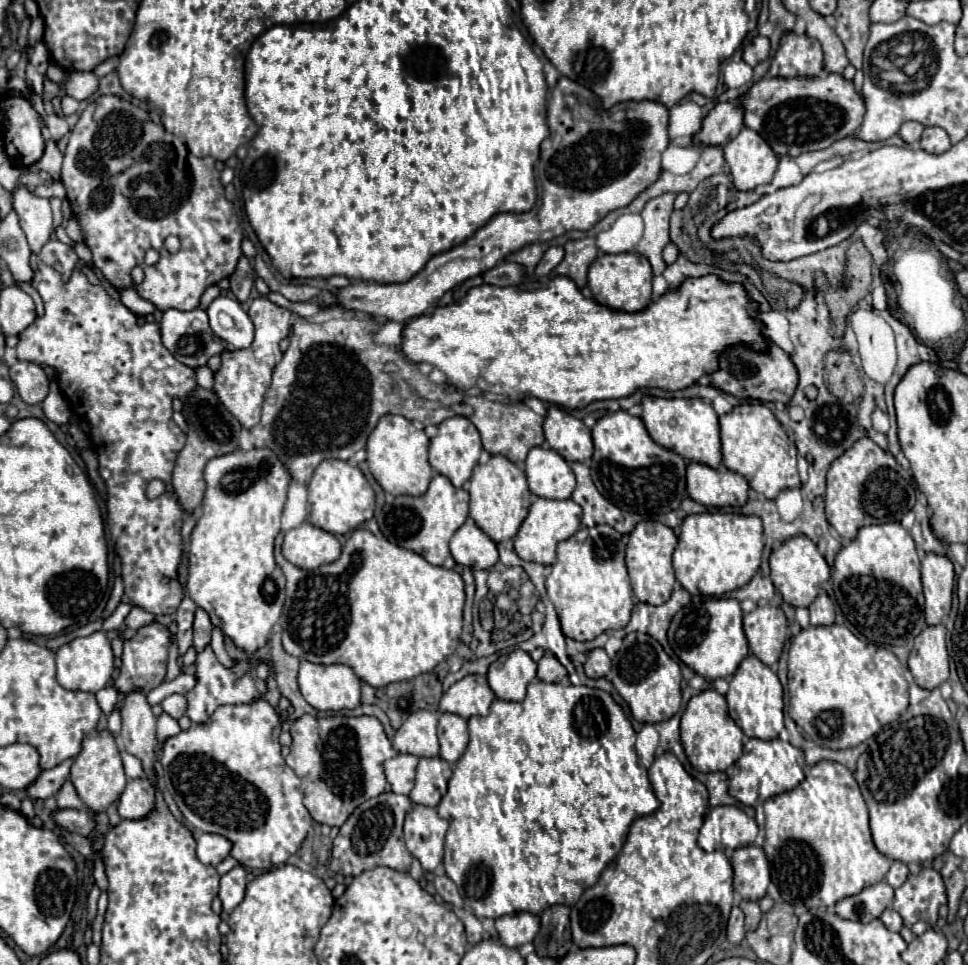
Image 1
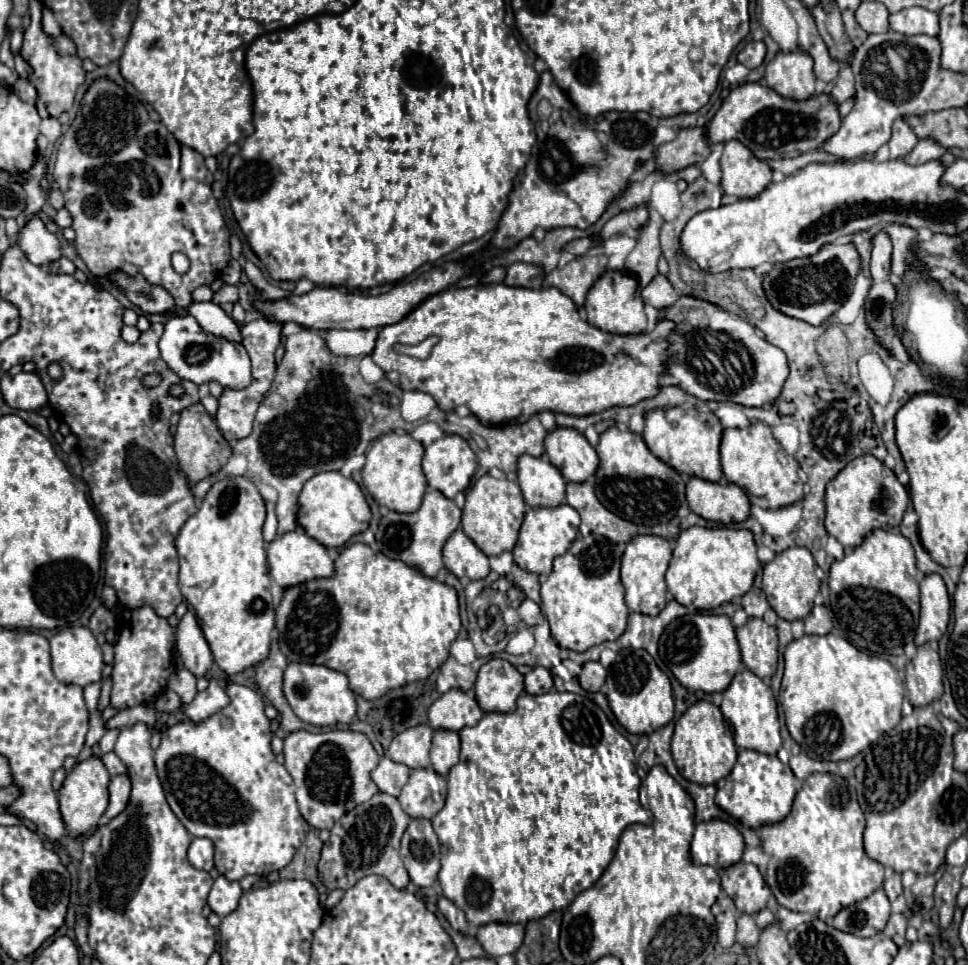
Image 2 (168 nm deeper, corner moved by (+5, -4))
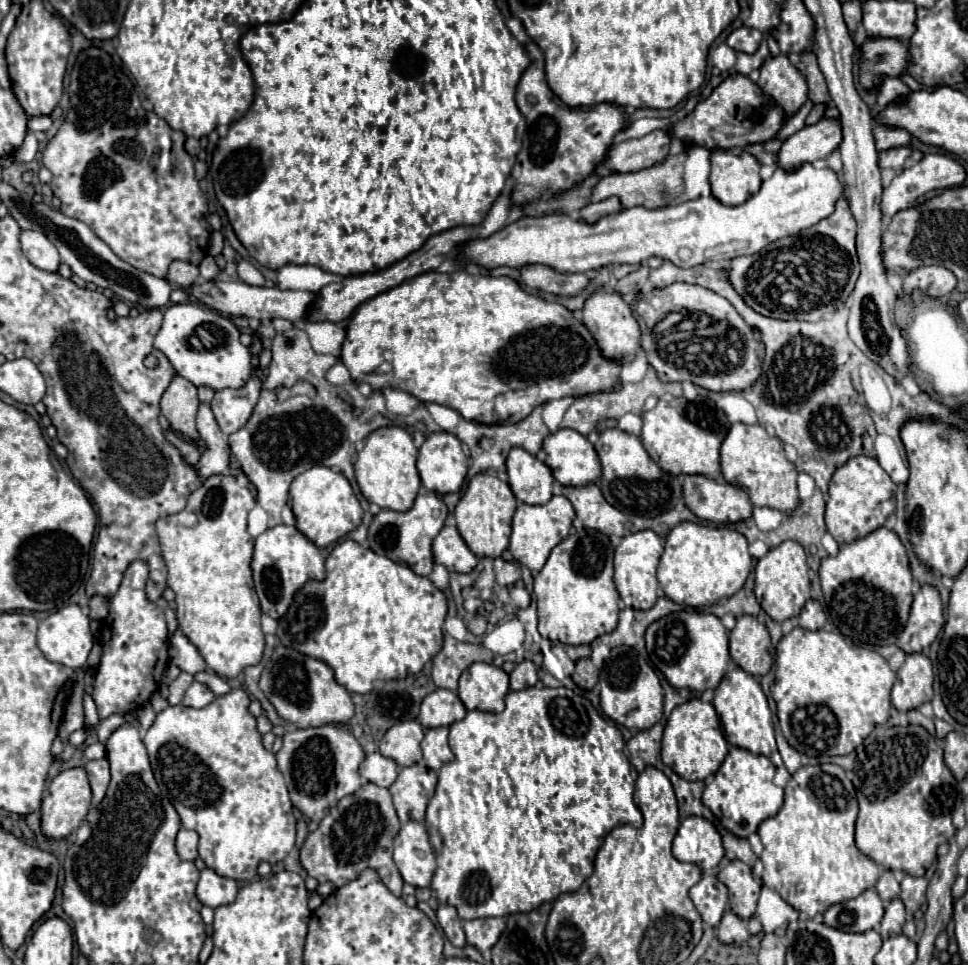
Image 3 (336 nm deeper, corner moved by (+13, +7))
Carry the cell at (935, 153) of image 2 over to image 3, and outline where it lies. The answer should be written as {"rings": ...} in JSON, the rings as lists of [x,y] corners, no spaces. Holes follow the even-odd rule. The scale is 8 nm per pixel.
{"rings":[[[903,145],[903,147],[895,147],[895,149],[887,149],[879,153],[879,165],[881,167],[889,167],[895,171],[901,171],[907,157],[911,157],[913,147],[911,145]]]}

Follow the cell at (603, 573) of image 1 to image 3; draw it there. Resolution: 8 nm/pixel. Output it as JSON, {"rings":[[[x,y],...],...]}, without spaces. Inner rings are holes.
{"rings":[[[591,529],[591,533],[587,535],[585,531],[577,531],[575,535],[569,535],[565,541],[561,541],[549,555],[545,567],[534,576],[533,583],[533,596],[537,600],[537,613],[539,613],[539,633],[551,641],[561,641],[561,643],[567,643],[567,645],[583,645],[583,643],[591,643],[595,637],[603,635],[603,633],[611,633],[617,625],[617,615],[619,615],[619,593],[615,589],[615,583],[613,583],[613,545],[609,541],[607,535]]]}

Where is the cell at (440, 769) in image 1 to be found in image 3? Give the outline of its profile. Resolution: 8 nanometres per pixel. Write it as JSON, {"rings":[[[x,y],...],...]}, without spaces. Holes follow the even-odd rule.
{"rings":[[[425,765],[401,767],[397,781],[389,787],[401,823],[407,819],[423,821],[429,799],[435,793],[437,773]]]}

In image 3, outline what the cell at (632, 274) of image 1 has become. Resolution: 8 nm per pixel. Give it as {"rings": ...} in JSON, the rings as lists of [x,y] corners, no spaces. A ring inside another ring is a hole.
{"rings":[[[597,289],[583,307],[583,323],[587,325],[587,329],[593,333],[593,337],[597,339],[597,343],[601,345],[601,353],[605,353],[605,357],[609,359],[619,359],[623,363],[631,361],[637,347],[639,347],[639,323],[633,315],[633,309],[627,301],[621,299],[621,295],[617,295],[611,289]]]}

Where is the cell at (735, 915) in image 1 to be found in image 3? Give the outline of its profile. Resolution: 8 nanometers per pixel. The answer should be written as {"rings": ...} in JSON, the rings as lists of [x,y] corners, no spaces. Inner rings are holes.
{"rings":[[[705,875],[697,885],[693,885],[689,897],[709,927],[717,927],[721,923],[727,909],[727,887],[717,881],[715,875]]]}

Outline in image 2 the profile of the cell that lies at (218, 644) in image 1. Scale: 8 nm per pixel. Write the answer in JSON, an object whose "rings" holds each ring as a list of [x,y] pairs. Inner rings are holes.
{"rings":[[[219,680],[219,684],[225,688],[225,692],[229,694],[229,704],[213,714],[211,718],[203,720],[203,722],[179,722],[179,724],[173,724],[169,726],[165,732],[163,732],[163,738],[161,738],[161,746],[155,750],[155,766],[157,766],[157,774],[161,778],[161,784],[163,784],[163,790],[165,790],[165,796],[167,796],[167,802],[171,806],[171,810],[175,812],[175,816],[181,820],[181,824],[193,834],[193,836],[203,836],[203,838],[209,838],[215,846],[215,868],[219,870],[221,876],[225,876],[227,880],[241,880],[243,876],[247,874],[271,874],[271,872],[279,872],[281,868],[285,868],[293,854],[299,850],[299,846],[303,844],[309,825],[301,816],[301,812],[297,810],[297,802],[295,802],[295,784],[293,784],[293,778],[289,776],[289,772],[285,770],[285,766],[277,764],[275,760],[275,754],[271,750],[271,730],[269,730],[269,720],[263,712],[265,704],[263,704],[263,698],[259,692],[251,690],[251,688],[245,688],[245,686],[239,686],[239,684],[227,684],[225,680]]]}

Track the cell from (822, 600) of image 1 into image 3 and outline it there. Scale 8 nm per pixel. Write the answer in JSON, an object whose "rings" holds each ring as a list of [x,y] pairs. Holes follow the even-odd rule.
{"rings":[[[809,599],[809,601],[805,603],[805,607],[801,609],[799,617],[797,617],[799,627],[809,629],[809,631],[821,629],[821,627],[825,625],[825,621],[827,621],[827,617],[825,617],[825,613],[823,613],[819,601],[815,601],[815,599]]]}

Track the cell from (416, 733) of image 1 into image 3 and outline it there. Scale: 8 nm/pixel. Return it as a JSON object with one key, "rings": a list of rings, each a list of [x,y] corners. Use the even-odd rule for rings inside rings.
{"rings":[[[403,721],[393,725],[383,739],[379,741],[379,753],[385,757],[391,757],[397,761],[397,765],[407,767],[415,765],[423,759],[421,755],[421,743],[423,739],[423,727],[419,721]]]}

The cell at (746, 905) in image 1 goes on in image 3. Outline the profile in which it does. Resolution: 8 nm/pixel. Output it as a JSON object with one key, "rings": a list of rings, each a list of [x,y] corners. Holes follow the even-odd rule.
{"rings":[[[727,911],[725,917],[721,919],[721,925],[717,927],[717,939],[721,943],[729,943],[729,945],[739,945],[745,943],[749,939],[749,929],[747,929],[747,921],[741,919],[739,915],[735,915],[733,911]]]}

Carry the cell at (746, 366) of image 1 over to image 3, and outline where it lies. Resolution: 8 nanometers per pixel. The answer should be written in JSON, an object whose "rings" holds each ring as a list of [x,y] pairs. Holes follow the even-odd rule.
{"rings":[[[673,283],[643,295],[633,303],[633,313],[641,325],[645,355],[661,381],[691,381],[709,391],[745,391],[759,379],[765,345],[725,297],[699,285]],[[669,315],[677,315],[675,323],[663,325]]]}

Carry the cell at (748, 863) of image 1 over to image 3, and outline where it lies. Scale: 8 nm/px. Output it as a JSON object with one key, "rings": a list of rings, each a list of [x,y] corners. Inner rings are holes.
{"rings":[[[733,859],[719,873],[717,879],[729,889],[729,905],[731,911],[741,919],[749,919],[755,913],[761,883],[753,877],[753,871],[747,863]]]}

